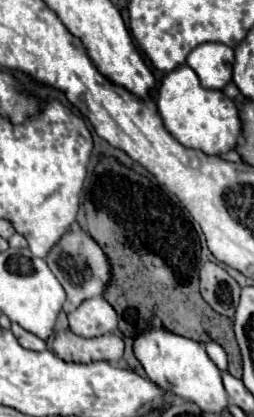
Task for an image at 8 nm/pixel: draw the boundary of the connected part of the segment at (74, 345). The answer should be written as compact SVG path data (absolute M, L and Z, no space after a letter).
M66 329L56 333L52 349L62 361L68 361L68 363L92 363L92 361L118 363L118 359L124 353L124 341L116 335L86 339Z

